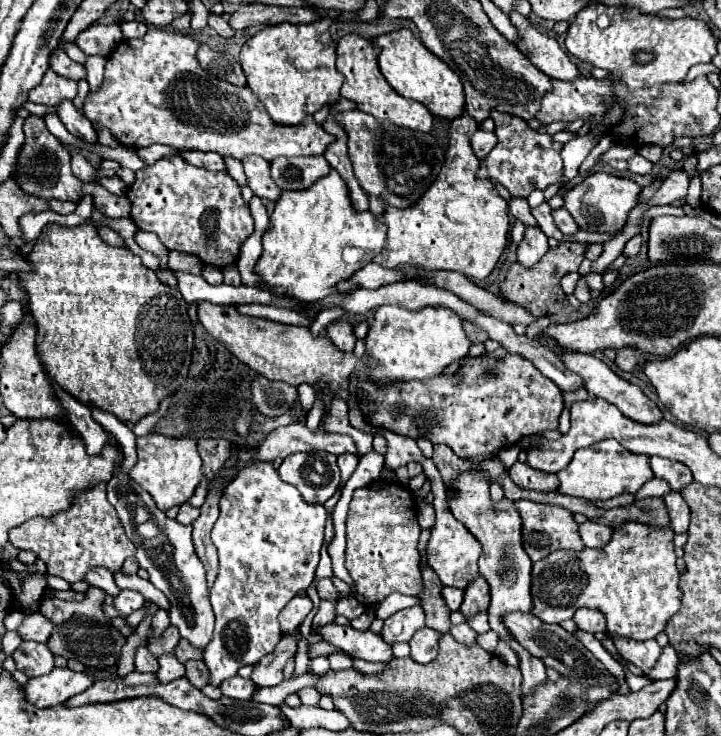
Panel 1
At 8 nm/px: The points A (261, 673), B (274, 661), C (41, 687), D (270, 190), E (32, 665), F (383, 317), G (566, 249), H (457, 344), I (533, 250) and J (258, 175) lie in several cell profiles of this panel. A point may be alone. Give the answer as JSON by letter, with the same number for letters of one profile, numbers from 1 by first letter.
{"A":1,"B":1,"C":2,"D":3,"E":4,"F":5,"G":6,"H":5,"I":7,"J":3}

